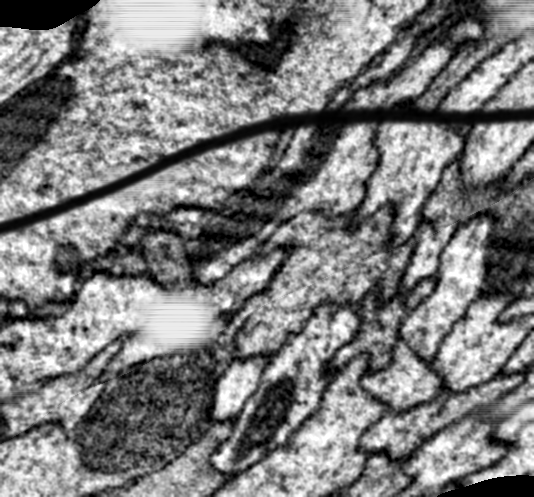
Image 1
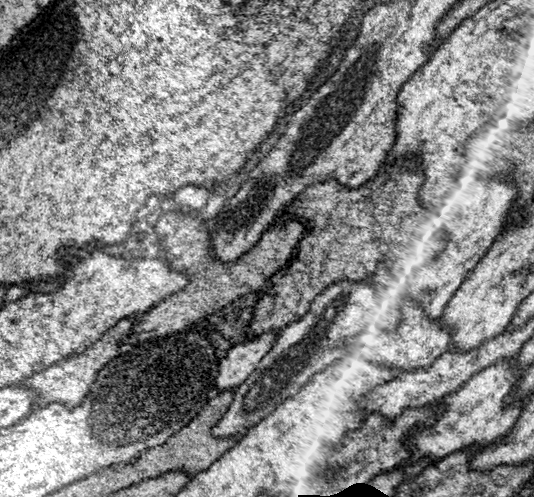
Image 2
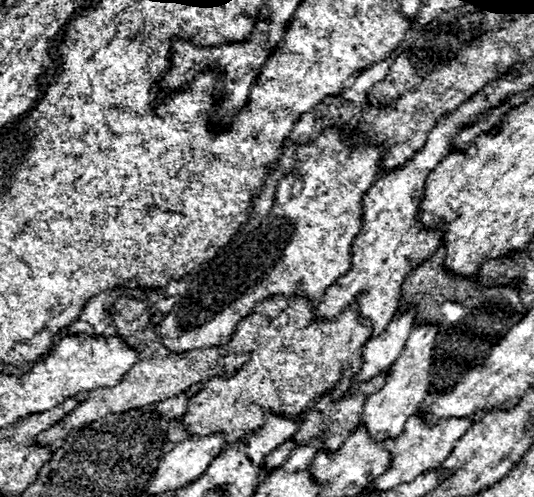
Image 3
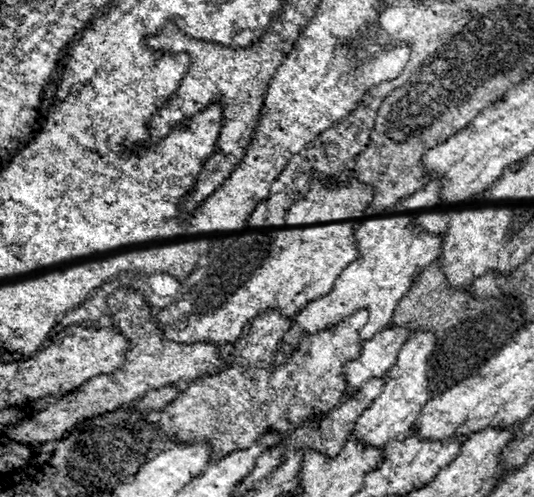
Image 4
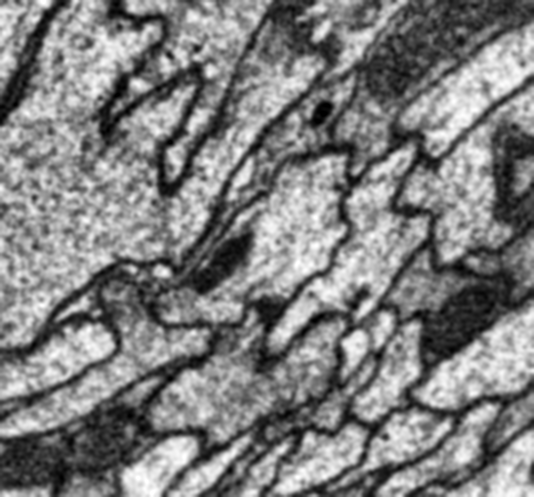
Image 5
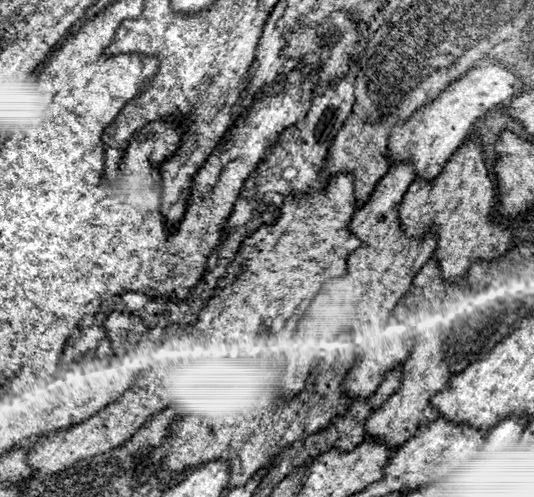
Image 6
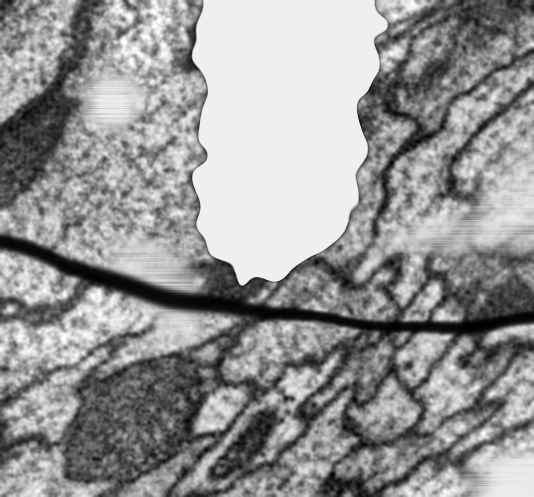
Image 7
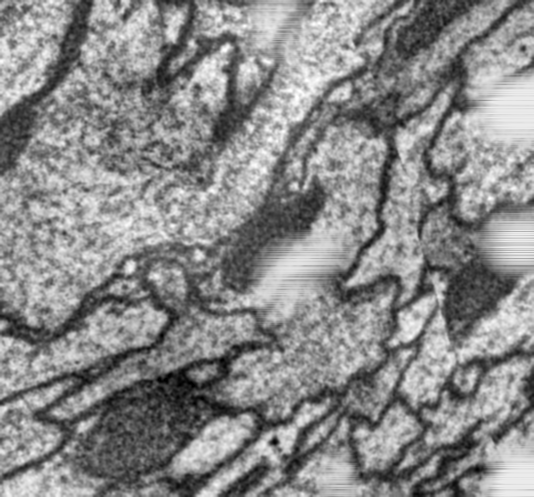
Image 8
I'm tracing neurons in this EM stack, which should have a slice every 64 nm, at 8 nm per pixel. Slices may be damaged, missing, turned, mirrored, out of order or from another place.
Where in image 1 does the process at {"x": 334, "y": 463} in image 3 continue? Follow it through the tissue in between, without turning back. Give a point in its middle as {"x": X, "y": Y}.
{"x": 408, "y": 383}

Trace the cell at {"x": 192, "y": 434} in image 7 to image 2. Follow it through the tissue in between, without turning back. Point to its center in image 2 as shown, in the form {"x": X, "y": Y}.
{"x": 242, "y": 359}

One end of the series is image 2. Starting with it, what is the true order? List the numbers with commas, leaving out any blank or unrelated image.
2, 1, 7, 3, 8, 4, 5, 6

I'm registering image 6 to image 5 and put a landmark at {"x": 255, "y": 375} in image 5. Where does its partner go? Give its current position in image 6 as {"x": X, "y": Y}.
{"x": 286, "y": 384}

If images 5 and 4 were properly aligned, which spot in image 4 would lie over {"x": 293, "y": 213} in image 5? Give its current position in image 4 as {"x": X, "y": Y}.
{"x": 295, "y": 239}

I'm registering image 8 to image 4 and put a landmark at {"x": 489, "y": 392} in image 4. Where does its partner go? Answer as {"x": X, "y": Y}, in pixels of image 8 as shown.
{"x": 497, "y": 332}

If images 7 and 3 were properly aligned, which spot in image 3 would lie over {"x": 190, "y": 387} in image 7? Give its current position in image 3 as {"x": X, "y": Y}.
{"x": 167, "y": 432}

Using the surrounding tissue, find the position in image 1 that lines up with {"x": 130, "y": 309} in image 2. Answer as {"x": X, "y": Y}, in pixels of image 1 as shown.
{"x": 130, "y": 322}

